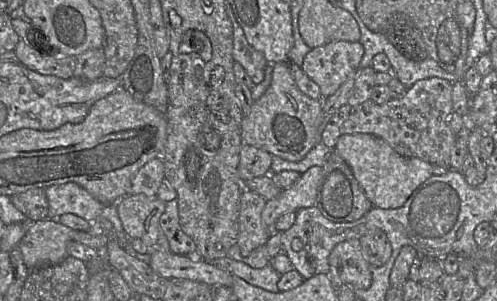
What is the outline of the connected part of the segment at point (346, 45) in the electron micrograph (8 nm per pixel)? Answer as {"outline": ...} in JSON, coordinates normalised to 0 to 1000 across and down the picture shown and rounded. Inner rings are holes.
{"outline":[[[672,136],[628,159],[604,223],[642,286],[648,322],[660,326],[706,246],[720,243],[730,183],[722,136]]]}

